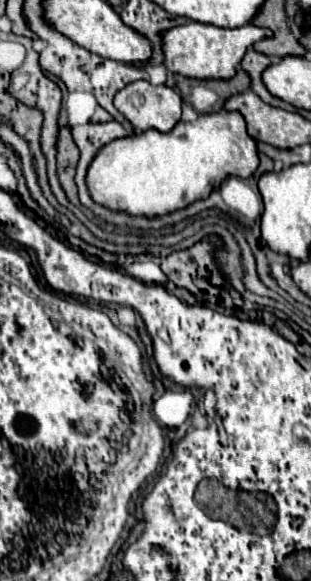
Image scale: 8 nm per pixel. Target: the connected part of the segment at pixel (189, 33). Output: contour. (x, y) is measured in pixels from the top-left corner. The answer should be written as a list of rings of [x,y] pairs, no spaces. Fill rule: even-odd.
[[[188,21],[186,25],[174,27],[166,31],[164,37],[164,65],[184,77],[194,79],[230,79],[236,75],[236,67],[240,65],[248,47],[264,37],[272,37],[270,29],[262,29],[256,25],[244,25],[238,29],[222,29],[214,25],[204,25],[196,21]]]

